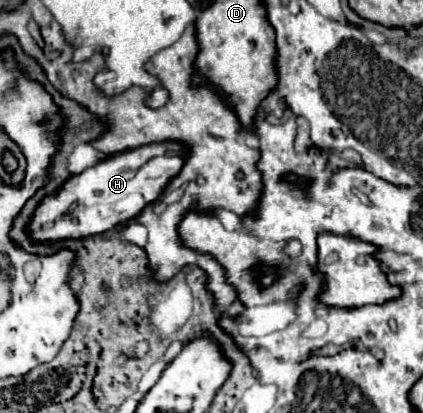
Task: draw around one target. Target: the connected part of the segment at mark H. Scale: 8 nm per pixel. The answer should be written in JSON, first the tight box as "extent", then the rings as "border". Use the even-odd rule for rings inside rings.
{"extent":[29,142,185,244],"border":[[[177,142],[149,144],[101,160],[99,164],[71,176],[65,184],[45,196],[29,220],[29,236],[37,244],[59,240],[81,240],[103,234],[131,218],[147,204],[155,202],[163,186],[181,170],[185,148]]]}

